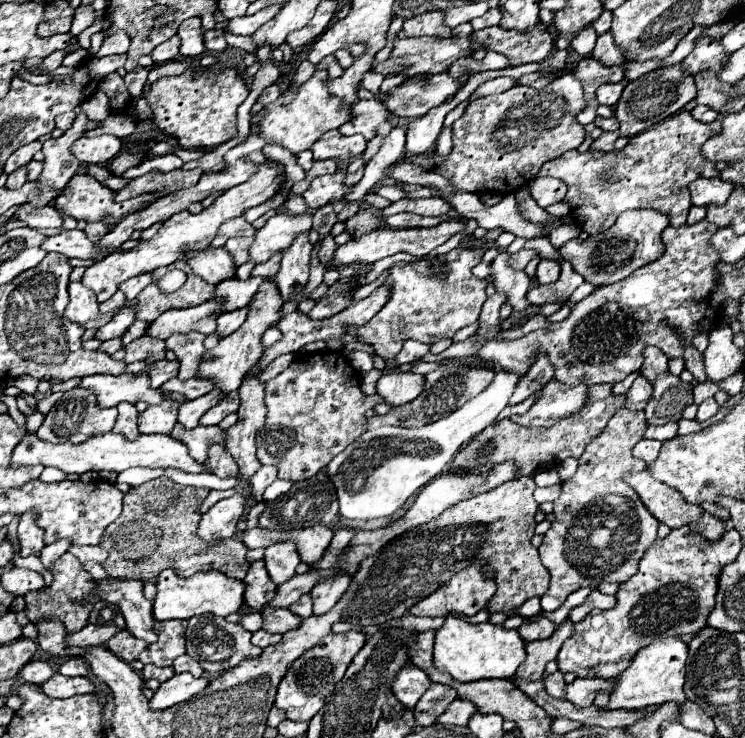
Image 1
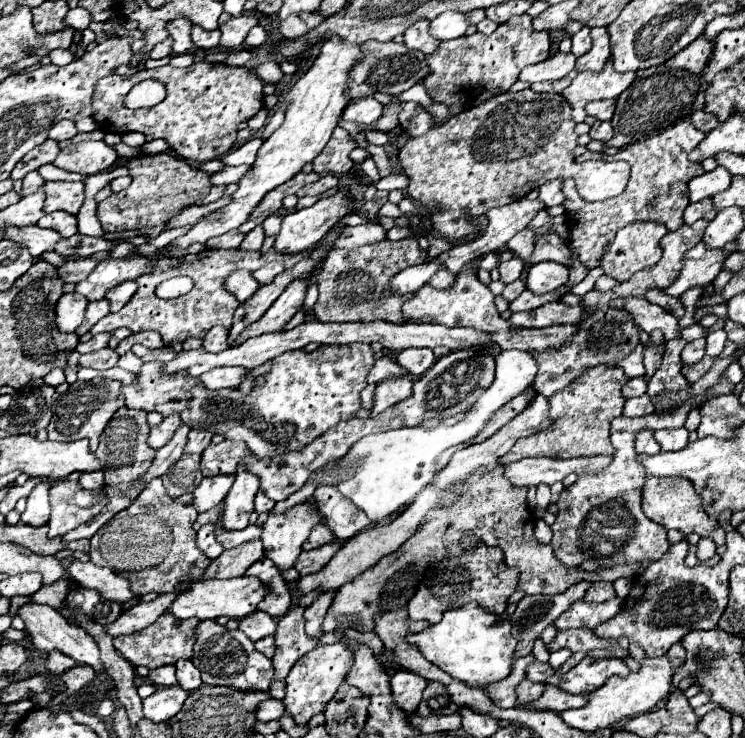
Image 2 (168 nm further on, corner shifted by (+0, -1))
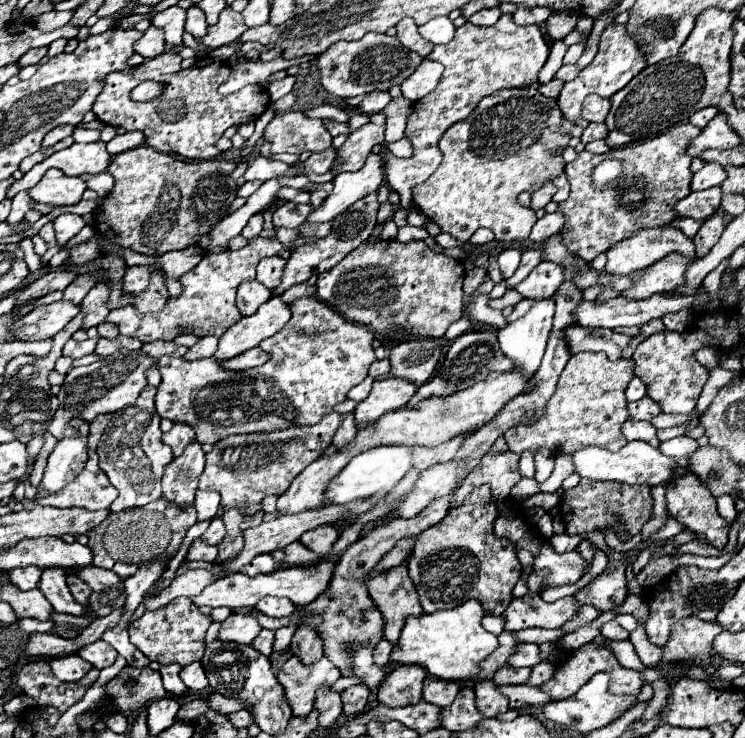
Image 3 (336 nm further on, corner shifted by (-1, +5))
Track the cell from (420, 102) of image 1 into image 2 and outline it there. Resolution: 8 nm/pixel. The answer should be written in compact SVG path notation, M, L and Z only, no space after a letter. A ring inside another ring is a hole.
M392 98L392 106L390 108L384 108L384 114L380 116L380 120L376 122L374 130L380 130L380 132L392 132L396 126L398 126L398 114L400 114L400 102L396 102Z

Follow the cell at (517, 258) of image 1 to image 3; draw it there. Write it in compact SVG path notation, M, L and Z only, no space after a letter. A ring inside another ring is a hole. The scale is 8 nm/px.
M503 250L499 254L497 262L499 262L499 270L501 270L503 278L511 278L513 276L513 272L519 266L519 260L521 260L521 250Z

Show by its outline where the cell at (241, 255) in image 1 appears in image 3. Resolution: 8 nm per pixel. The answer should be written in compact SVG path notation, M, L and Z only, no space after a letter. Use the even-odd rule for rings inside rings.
M255 214L255 216L247 222L247 226L243 228L241 236L245 236L247 240L253 240L253 238L257 238L257 236L261 234L261 230L263 230L263 214Z

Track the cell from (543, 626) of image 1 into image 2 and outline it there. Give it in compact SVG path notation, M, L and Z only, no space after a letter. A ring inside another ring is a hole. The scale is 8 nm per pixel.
M578 628L578 630L562 630L550 644L550 652L570 648L572 652L590 652L590 650L606 650L614 658L626 658L628 650L620 648L618 642L608 642L608 638L596 638L590 628Z

